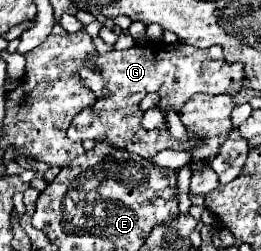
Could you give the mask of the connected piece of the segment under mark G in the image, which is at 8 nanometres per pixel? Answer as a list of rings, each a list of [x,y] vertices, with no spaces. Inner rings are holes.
[[[184,43],[174,45],[134,45],[128,51],[110,51],[106,55],[96,57],[96,71],[80,69],[80,77],[84,77],[84,85],[96,93],[96,105],[92,111],[82,111],[70,127],[72,137],[78,139],[96,139],[98,135],[106,135],[108,143],[118,149],[128,149],[138,153],[140,157],[150,159],[162,149],[188,149],[194,145],[192,133],[188,133],[188,141],[174,139],[168,129],[162,131],[146,131],[138,127],[140,109],[138,103],[146,93],[160,93],[160,109],[172,105],[174,111],[180,109],[184,101],[188,101],[194,93],[238,93],[240,81],[244,79],[244,69],[240,63],[226,63],[220,47],[198,49]],[[102,89],[108,89],[108,95],[102,95]]]

